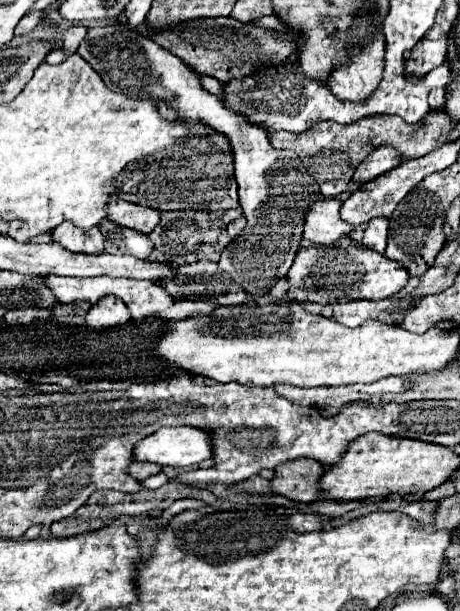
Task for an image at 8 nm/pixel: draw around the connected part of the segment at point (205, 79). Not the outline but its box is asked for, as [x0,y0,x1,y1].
[201,75,223,97]

